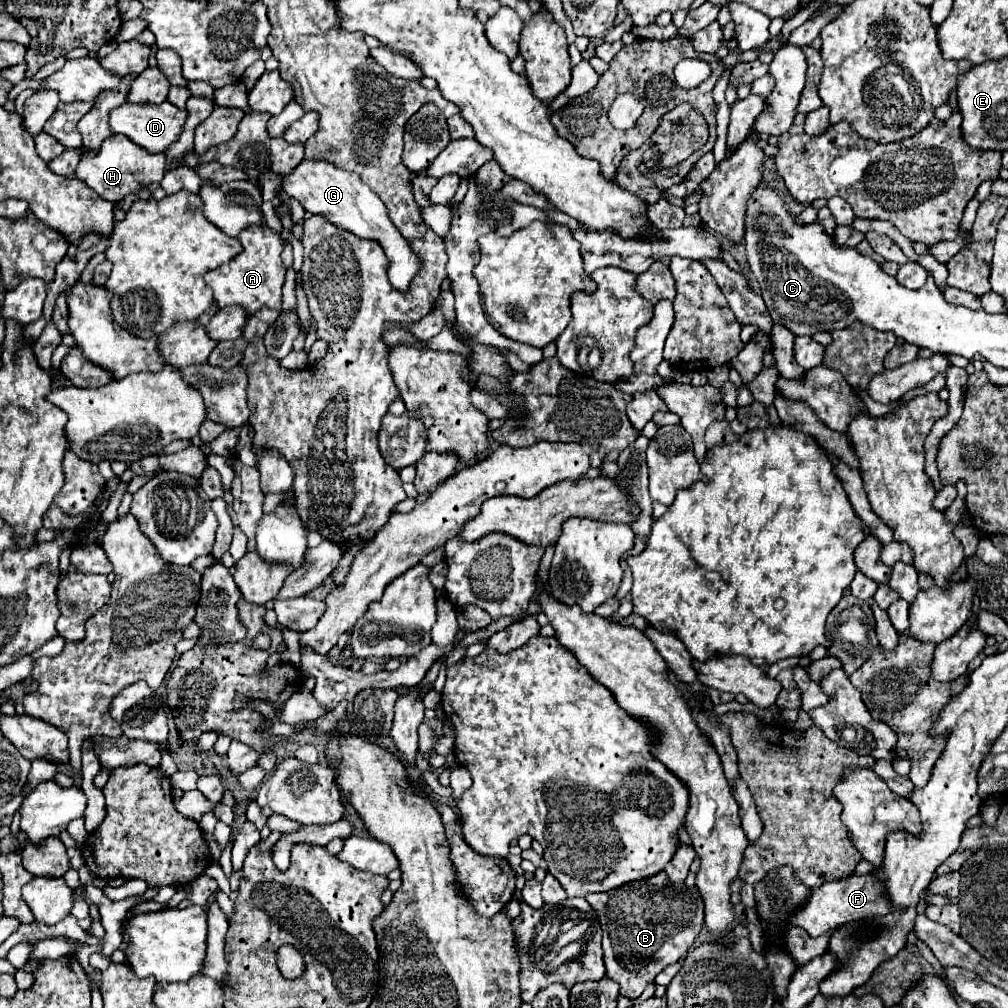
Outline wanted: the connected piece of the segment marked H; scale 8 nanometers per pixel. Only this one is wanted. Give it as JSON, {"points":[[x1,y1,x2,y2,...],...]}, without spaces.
{"points":[[113,134,103,142,99,154,81,156,81,162,75,170,75,178,83,180,91,190,95,190,103,200,119,202,123,196,133,194,147,184,161,182,165,174,165,154,149,154,147,150,135,146,127,136]]}

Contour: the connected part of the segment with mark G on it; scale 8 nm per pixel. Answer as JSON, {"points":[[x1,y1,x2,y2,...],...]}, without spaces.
{"points":[[303,160,289,176,283,178,283,190,287,196,301,202,301,206,311,214,321,214,327,222,331,222,337,228,343,228,359,238,375,240,381,244,385,256,389,258,389,282,393,288,407,292,411,280,421,270,421,258,413,254,411,244,401,236,401,232,393,226,393,222,387,216,387,210,383,202,377,198,377,194,363,184,357,174,341,170,329,162,311,162]]}

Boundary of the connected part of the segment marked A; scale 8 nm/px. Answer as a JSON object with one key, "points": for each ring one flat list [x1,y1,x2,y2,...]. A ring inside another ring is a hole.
{"points":[[263,224,251,226,251,230,243,230,243,234,239,234,239,242,243,244,243,252,239,256,205,274,205,282,213,288,219,308,241,304,249,314,255,314,263,306,281,310,281,288,285,282,285,268,281,262,281,236]]}

